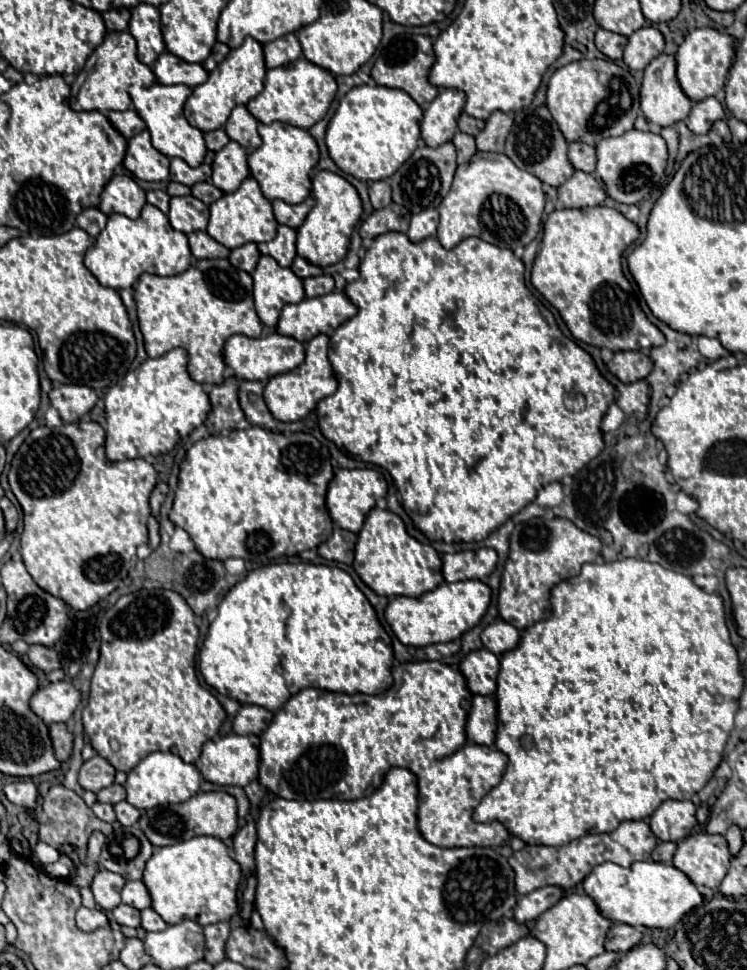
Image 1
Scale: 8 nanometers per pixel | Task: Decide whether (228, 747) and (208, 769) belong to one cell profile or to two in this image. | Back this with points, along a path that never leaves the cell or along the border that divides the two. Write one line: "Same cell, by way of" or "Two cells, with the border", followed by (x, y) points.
Same cell, by way of (227, 744), (220, 750), (205, 754)

